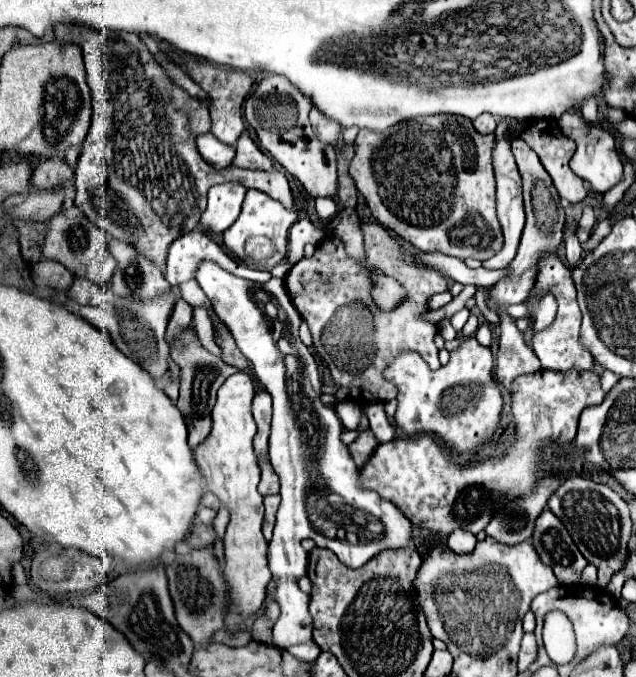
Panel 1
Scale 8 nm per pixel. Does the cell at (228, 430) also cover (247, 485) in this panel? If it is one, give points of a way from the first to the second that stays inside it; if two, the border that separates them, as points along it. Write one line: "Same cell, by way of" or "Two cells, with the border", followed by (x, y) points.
Same cell, by way of (235, 475)

